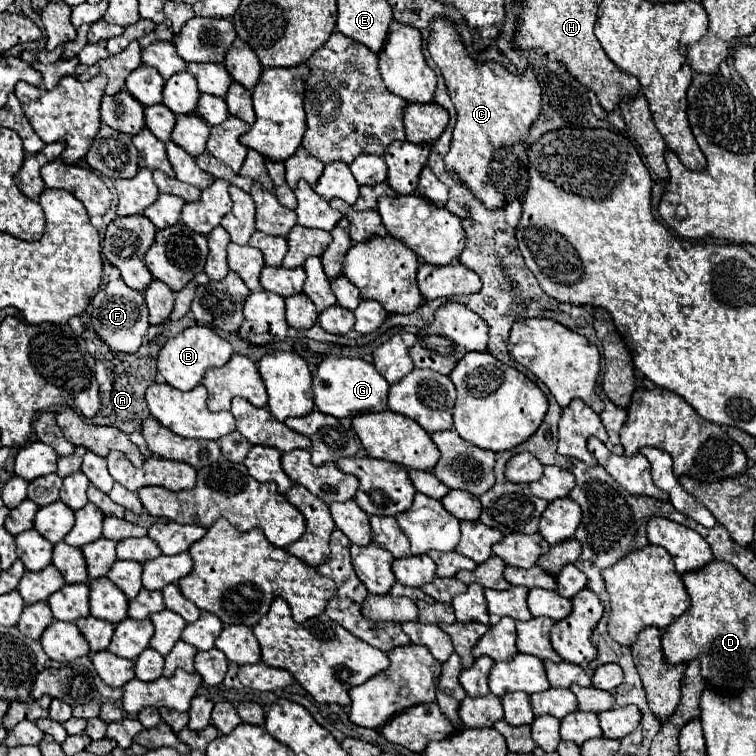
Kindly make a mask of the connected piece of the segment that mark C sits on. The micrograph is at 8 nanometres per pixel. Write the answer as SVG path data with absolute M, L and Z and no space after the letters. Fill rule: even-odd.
M433 17L433 23L429 27L429 41L427 49L441 69L441 75L445 79L449 97L457 109L457 123L453 131L451 149L445 157L445 163L457 177L465 181L465 185L477 195L477 199L487 205L489 209L499 209L507 203L507 197L523 197L527 191L527 151L525 141L529 133L529 125L539 117L541 111L541 87L537 83L537 77L531 69L527 73L511 73L505 67L501 67L495 61L473 61L465 45L461 41L461 35L457 27L445 19L445 17Z

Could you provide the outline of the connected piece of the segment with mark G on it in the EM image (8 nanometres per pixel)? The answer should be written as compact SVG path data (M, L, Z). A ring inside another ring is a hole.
M327 357L313 377L315 407L333 417L355 417L365 411L385 411L387 409L387 391L389 383L385 377L363 359L351 357Z

